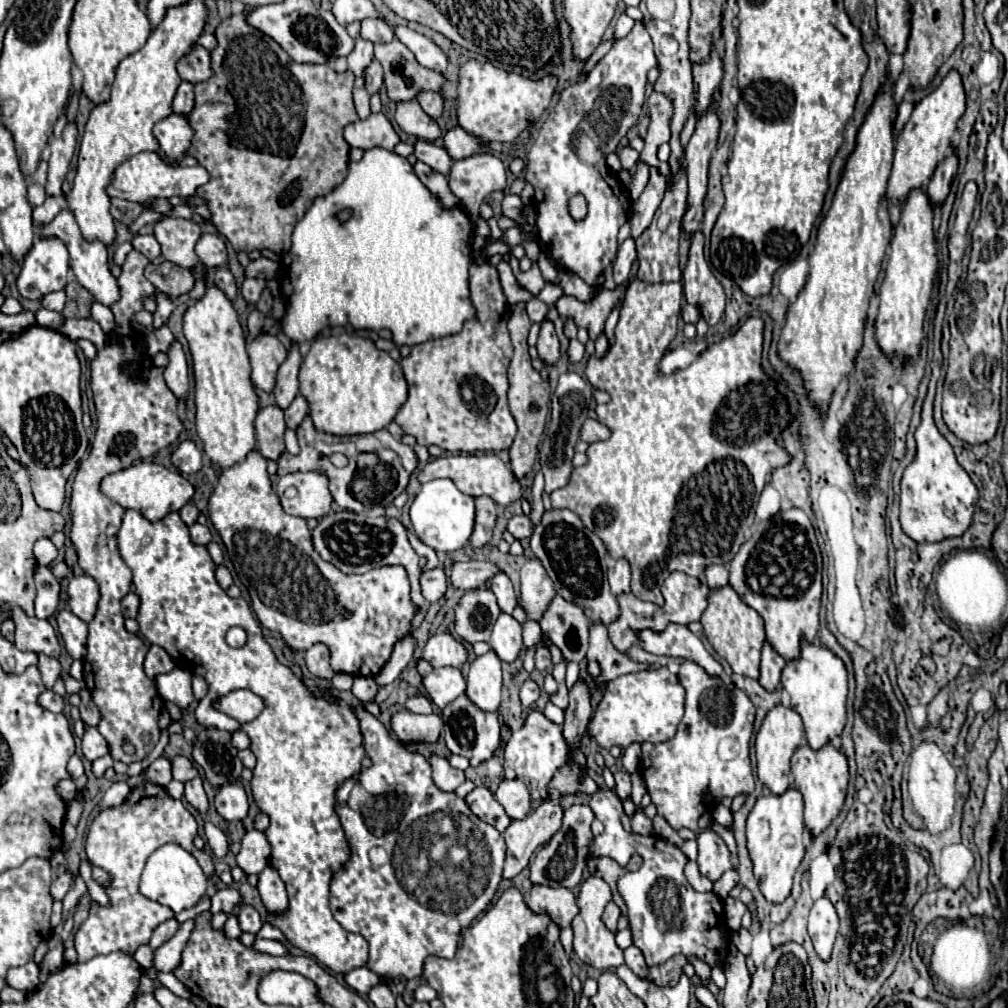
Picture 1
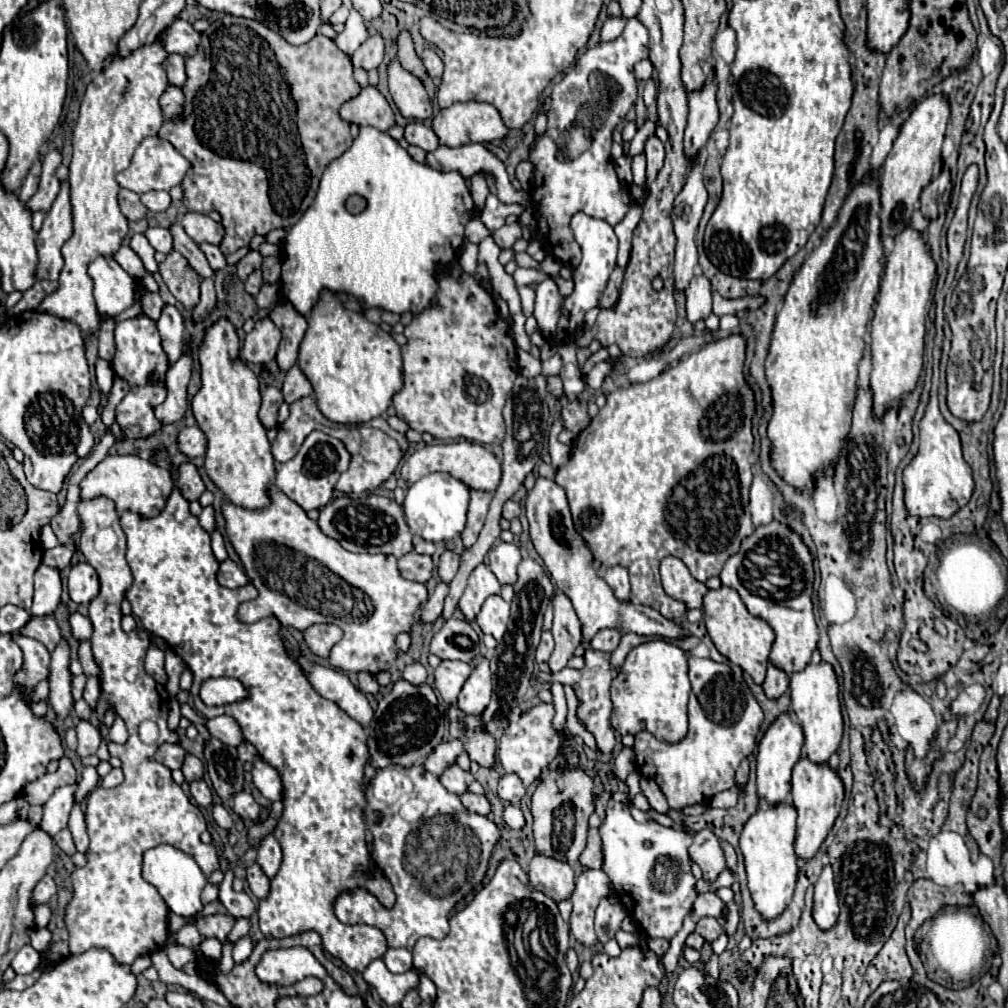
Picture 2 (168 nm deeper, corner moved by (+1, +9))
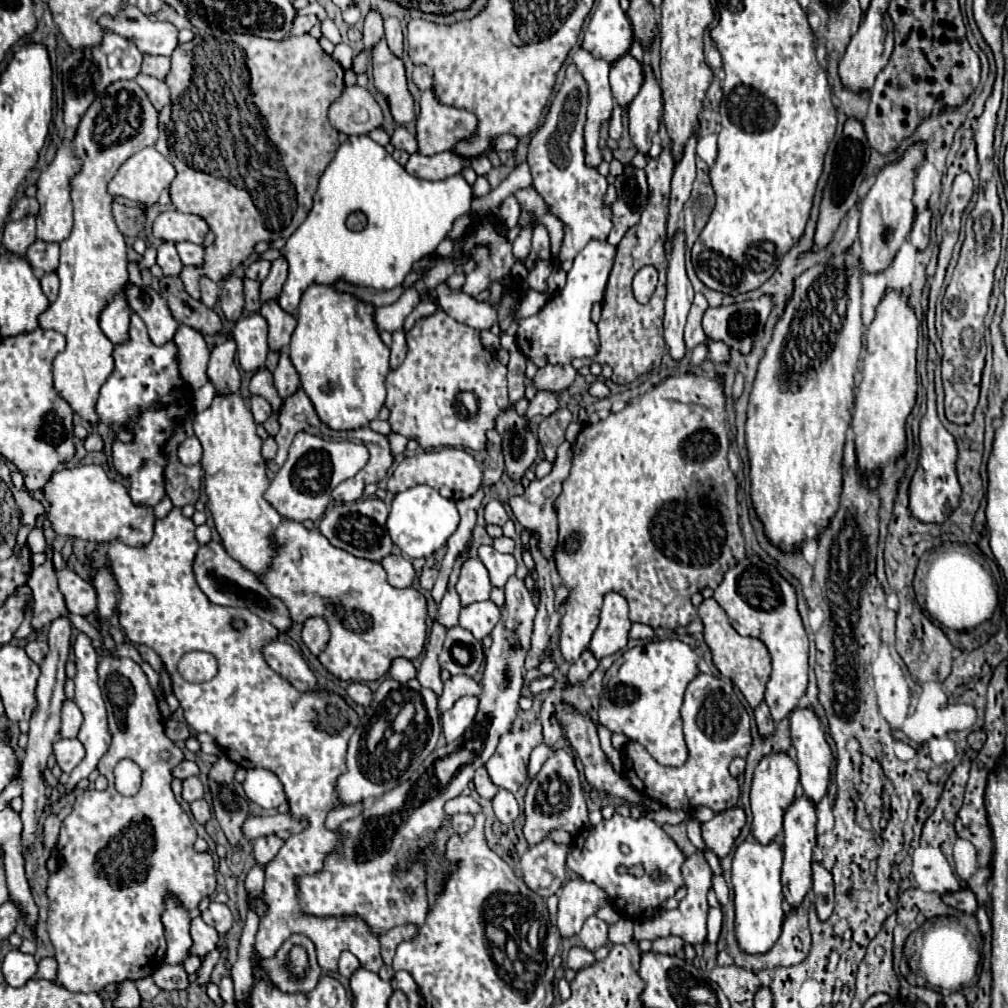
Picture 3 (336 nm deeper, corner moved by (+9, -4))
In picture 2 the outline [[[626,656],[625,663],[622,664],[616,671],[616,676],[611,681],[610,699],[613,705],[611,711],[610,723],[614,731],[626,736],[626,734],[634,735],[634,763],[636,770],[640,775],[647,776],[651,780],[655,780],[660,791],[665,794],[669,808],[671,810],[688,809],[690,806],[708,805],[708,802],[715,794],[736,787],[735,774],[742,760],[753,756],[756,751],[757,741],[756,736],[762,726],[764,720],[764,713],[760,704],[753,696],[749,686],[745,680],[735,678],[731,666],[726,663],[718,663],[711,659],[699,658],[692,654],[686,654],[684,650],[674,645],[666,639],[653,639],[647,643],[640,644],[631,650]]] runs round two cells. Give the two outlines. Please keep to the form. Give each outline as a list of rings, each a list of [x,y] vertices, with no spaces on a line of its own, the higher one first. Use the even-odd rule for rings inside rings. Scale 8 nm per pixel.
[[[666,639],[640,644],[628,654],[611,681],[612,728],[621,736],[644,731],[653,734],[657,740],[679,742],[688,732],[687,711],[691,694],[688,654]]]
[[[688,654],[688,678],[691,694],[688,700],[688,732],[679,742],[657,740],[649,732],[634,735],[634,763],[640,775],[655,780],[665,794],[671,810],[688,809],[690,806],[708,805],[715,794],[736,787],[735,774],[742,760],[753,756],[756,751],[756,736],[762,726],[764,713],[745,680],[735,678],[731,666],[711,659]]]

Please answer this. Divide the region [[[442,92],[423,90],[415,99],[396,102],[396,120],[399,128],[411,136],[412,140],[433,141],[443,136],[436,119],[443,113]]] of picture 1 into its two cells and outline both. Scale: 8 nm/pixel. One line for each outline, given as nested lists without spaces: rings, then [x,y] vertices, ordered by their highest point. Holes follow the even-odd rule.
[[[423,90],[419,94],[416,94],[416,101],[424,109],[425,113],[431,117],[431,119],[437,119],[443,113],[443,107],[445,103],[443,102],[442,92]]]
[[[416,99],[396,102],[396,120],[399,128],[411,136],[412,140],[433,141],[443,136],[441,128],[438,127],[436,120],[431,119]]]

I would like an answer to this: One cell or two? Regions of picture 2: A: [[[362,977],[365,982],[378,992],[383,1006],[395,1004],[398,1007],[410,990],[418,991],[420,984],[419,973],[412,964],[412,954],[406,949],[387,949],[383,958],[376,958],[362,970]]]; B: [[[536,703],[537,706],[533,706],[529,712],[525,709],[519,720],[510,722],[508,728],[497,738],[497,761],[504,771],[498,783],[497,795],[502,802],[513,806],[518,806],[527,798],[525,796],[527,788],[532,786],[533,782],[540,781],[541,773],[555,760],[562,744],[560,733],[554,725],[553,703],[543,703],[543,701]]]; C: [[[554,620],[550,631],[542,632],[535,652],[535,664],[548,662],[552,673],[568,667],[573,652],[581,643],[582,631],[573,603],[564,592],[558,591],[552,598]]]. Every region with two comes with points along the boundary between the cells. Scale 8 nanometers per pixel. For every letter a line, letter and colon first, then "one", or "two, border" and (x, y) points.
A: two, border (383, 958), (384, 964), (393, 972), (413, 969)
B: two, border (504, 773), (514, 773), (527, 787)
C: two, border (550, 630), (553, 639), (553, 649), (548, 657), (548, 661)

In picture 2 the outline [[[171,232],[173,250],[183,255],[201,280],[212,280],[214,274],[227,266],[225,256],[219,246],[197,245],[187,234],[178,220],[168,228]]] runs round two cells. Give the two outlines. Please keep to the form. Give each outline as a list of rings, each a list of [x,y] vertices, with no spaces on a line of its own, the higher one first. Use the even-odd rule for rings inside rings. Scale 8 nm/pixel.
[[[178,220],[168,228],[171,232],[173,250],[183,255],[193,270],[199,274],[201,280],[212,280],[216,272],[211,269],[209,262],[197,245],[187,234]]]
[[[204,243],[199,245],[199,249],[201,249],[203,254],[205,254],[209,266],[211,266],[211,269],[213,269],[214,272],[219,272],[227,266],[225,256],[221,253],[219,246],[212,246],[211,244]]]

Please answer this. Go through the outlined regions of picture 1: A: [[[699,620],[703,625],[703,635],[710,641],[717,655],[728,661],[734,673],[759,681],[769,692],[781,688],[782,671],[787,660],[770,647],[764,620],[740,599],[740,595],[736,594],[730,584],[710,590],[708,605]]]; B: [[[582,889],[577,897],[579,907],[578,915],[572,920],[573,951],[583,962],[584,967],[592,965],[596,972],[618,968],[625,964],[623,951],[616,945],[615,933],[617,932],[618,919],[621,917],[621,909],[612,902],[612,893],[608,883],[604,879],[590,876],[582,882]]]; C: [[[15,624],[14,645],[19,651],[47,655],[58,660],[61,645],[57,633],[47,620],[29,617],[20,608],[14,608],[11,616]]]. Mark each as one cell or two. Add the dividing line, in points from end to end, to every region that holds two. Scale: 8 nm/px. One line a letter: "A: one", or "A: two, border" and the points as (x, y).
A: two, border (766, 641), (760, 651), (759, 676), (757, 679)
B: two, border (611, 902), (603, 909), (601, 922), (614, 933)
C: one

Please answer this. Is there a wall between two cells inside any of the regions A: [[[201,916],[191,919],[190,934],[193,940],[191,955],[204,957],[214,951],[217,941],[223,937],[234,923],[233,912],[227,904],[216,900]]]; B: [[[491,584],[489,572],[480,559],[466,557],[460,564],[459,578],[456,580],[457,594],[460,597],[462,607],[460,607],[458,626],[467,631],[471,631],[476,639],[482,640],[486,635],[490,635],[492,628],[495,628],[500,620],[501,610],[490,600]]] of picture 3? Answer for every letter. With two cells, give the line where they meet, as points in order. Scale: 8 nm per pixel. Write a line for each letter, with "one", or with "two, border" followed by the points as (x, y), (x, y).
A: two, border (199, 916), (216, 931), (219, 938)
B: two, border (489, 599), (478, 600), (462, 606)

